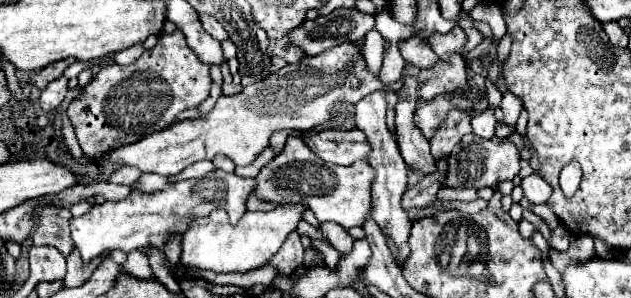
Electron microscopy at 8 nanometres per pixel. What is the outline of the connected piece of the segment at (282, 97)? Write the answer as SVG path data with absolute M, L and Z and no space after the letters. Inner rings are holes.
M343 43L315 57L305 57L295 65L285 65L279 73L267 75L265 79L247 85L237 95L221 95L205 119L175 123L159 133L143 137L137 143L113 149L105 155L105 159L111 159L119 165L133 165L143 173L157 173L163 177L177 175L199 159L213 161L213 157L219 153L227 155L235 165L249 165L265 147L269 147L269 137L275 131L309 131L333 119L333 115L343 111L343 107L353 107L369 93L379 89L398 91L401 87L401 79L390 83L379 81L379 77L367 71L361 49L355 43ZM343 61L351 61L351 67L345 69ZM353 77L361 79L357 89L351 87Z

